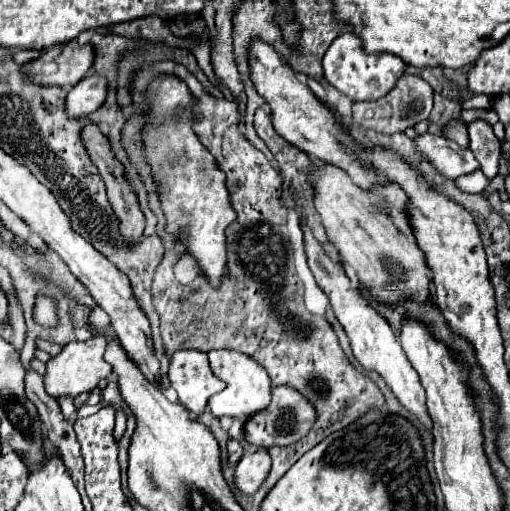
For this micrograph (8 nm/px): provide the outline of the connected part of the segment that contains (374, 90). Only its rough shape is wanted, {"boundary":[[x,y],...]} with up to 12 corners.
{"boundary":[[352,32],[324,56],[326,80],[376,100],[404,74],[394,54],[366,54]]}

